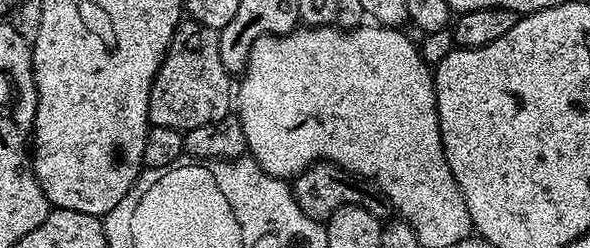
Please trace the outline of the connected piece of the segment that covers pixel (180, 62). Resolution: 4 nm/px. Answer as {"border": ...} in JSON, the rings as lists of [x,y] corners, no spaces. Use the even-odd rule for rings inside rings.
{"border":[[[186,18],[174,31],[166,56],[158,67],[150,91],[150,122],[153,126],[168,126],[183,134],[196,126],[215,124],[231,115],[232,76],[220,62],[218,32]]]}

